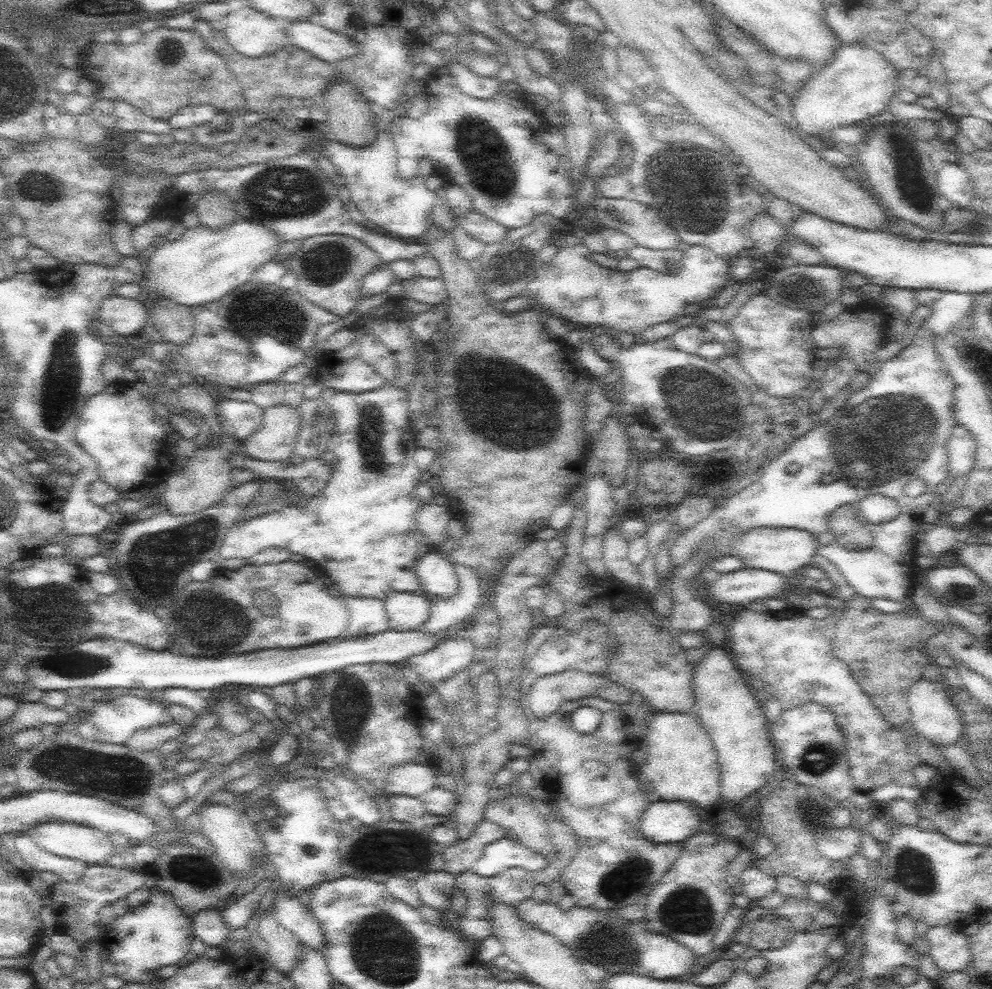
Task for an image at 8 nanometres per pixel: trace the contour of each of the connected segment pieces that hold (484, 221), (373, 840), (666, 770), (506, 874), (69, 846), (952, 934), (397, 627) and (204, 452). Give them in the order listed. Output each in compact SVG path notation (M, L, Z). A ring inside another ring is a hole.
M474 210L462 215L457 222L464 227L464 230L468 234L483 240L486 245L499 243L501 240L504 240L504 238L508 236L508 232L510 232L507 226Z
M382 817L374 826L358 828L358 823L355 823L352 834L344 834L339 846L343 878L348 874L350 877L370 878L380 883L384 883L390 876L396 874L414 876L428 871L444 870L445 849L428 832L420 830L418 825L394 821L388 817ZM416 836L420 836L420 840L414 840ZM384 858L392 858L392 860L384 860Z
M688 711L687 713L683 712L659 712L656 713L654 717L650 717L647 719L647 730L646 730L646 741L643 746L643 750L647 753L647 761L645 770L648 773L649 778L649 788L660 798L662 796L662 800L665 801L676 801L676 800L692 800L692 804L698 802L698 805L704 806L704 808L710 808L710 806L714 806L719 802L720 799L723 798L721 793L721 768L719 765L718 755L716 747L714 746L713 740L710 738L708 732L703 727L701 718L698 716L696 711Z
M511 867L492 876L490 887L502 904L516 907L534 894L534 873L524 868Z
M45 822L44 824L33 826L27 833L45 851L58 856L65 856L66 858L78 859L88 865L103 865L106 863L106 860L113 856L113 852L120 852L112 844L112 839L107 832L96 827L79 825L72 822Z
M936 925L928 930L927 940L930 943L929 956L935 961L936 970L940 973L960 972L967 968L973 960L969 937L962 926Z
M394 592L385 600L392 630L402 632L418 630L430 616L433 598L419 592Z
M228 432L221 445L198 446L194 457L188 459L183 471L174 472L165 484L166 489L160 502L166 506L167 511L172 516L184 516L196 514L218 504L232 490L233 467L228 463L228 460L234 452L239 451L241 443L231 432Z

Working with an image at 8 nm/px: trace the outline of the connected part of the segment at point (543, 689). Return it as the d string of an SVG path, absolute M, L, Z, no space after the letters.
M568 669L558 674L543 676L536 680L529 692L529 703L534 716L544 719L553 712L556 712L556 709L560 708L564 703L571 700L580 700L585 696L599 696L600 698L605 698L610 702L621 705L629 703L632 694L634 693L628 691L628 688L612 682L607 674L592 674L586 671Z

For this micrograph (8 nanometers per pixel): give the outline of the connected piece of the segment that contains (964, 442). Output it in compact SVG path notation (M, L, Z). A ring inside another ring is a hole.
M957 425L948 442L948 477L964 480L972 471L976 460L976 437L965 427Z

